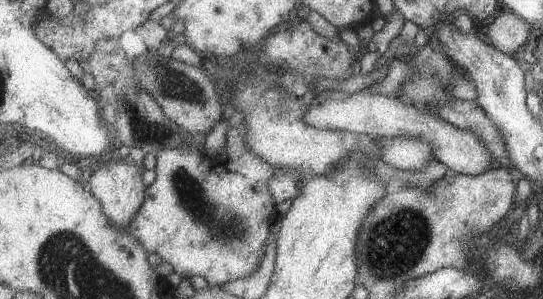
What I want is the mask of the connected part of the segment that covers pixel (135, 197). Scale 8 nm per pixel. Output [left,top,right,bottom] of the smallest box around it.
[90,158,148,230]

